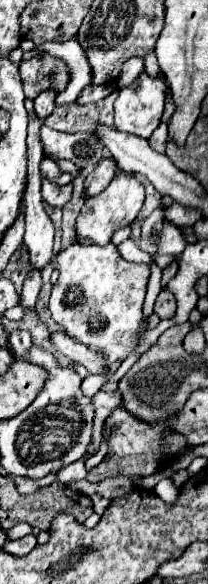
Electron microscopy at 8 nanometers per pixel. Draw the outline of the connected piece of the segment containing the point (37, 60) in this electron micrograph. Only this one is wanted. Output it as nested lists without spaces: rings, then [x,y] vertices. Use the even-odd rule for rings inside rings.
[[[40,52],[30,60],[20,62],[20,78],[26,98],[36,98],[40,92],[58,88],[62,92],[70,82],[70,68],[62,58]]]

